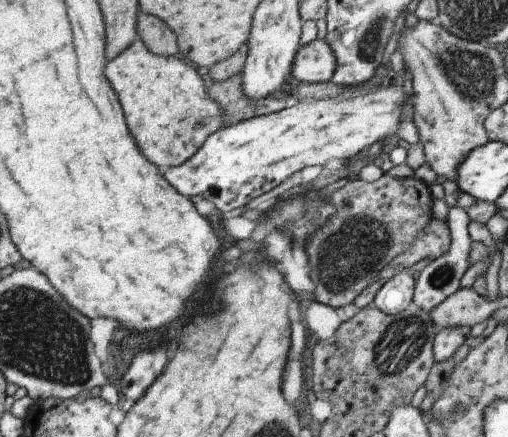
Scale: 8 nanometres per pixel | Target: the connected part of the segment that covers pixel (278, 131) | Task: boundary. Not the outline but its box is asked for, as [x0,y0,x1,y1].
[164,82,403,212]

